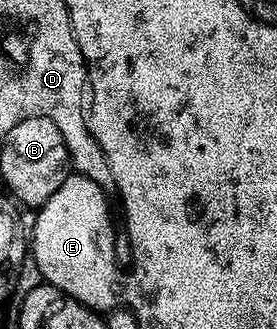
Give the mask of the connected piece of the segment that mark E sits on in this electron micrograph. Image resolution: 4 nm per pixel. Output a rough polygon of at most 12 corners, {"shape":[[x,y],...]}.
{"shape":[[70,172],[35,213],[41,278],[88,309],[118,302],[105,187]]}

